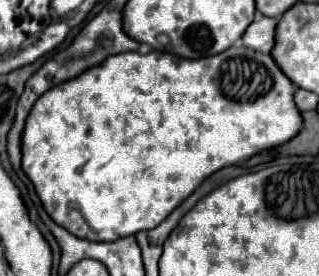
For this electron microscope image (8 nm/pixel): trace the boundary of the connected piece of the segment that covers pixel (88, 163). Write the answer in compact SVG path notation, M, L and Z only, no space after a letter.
M241 43L231 45L227 51L223 51L219 55L195 59L195 61L179 59L177 55L163 53L163 51L151 51L147 55L119 53L119 55L109 57L105 63L87 69L85 73L77 75L75 79L55 85L53 89L45 91L35 101L35 105L25 121L23 135L21 135L21 167L23 167L25 175L31 179L31 183L35 185L35 191L37 191L47 215L53 221L57 221L57 225L61 225L63 229L67 229L69 233L73 233L81 239L117 241L121 237L129 237L129 235L135 235L145 229L153 229L181 201L185 201L185 197L189 197L205 177L219 171L221 167L245 161L259 151L279 147L279 145L287 143L291 137L295 137L295 133L299 133L299 129L301 129L301 113L293 105L293 91L295 91L293 83L281 73L281 69L277 69L277 65L273 65L271 55L245 49Z

